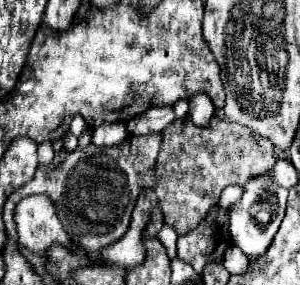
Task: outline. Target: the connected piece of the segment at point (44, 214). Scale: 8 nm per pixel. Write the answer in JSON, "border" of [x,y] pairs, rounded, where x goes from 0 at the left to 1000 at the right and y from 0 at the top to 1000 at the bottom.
{"border":[[[100,684],[53,719],[53,796],[67,860],[133,902],[153,902],[173,860],[240,867],[227,818],[187,761],[173,705],[153,684]]]}

